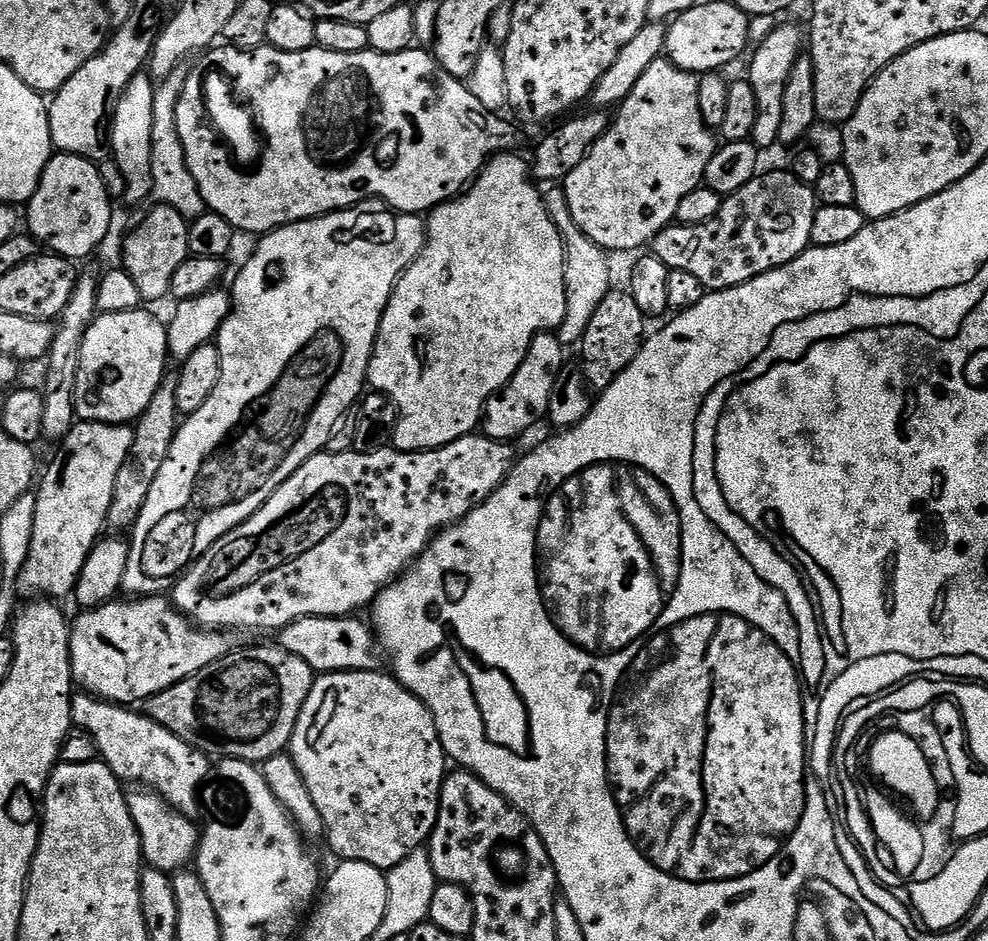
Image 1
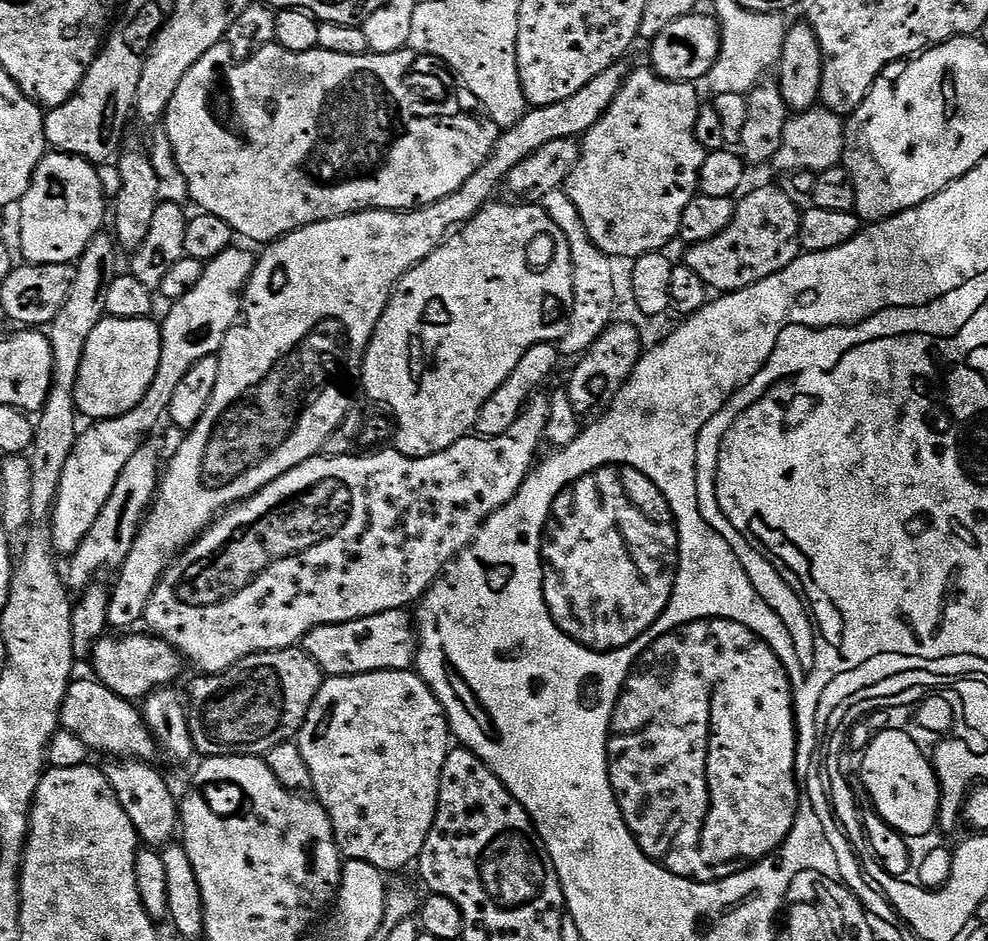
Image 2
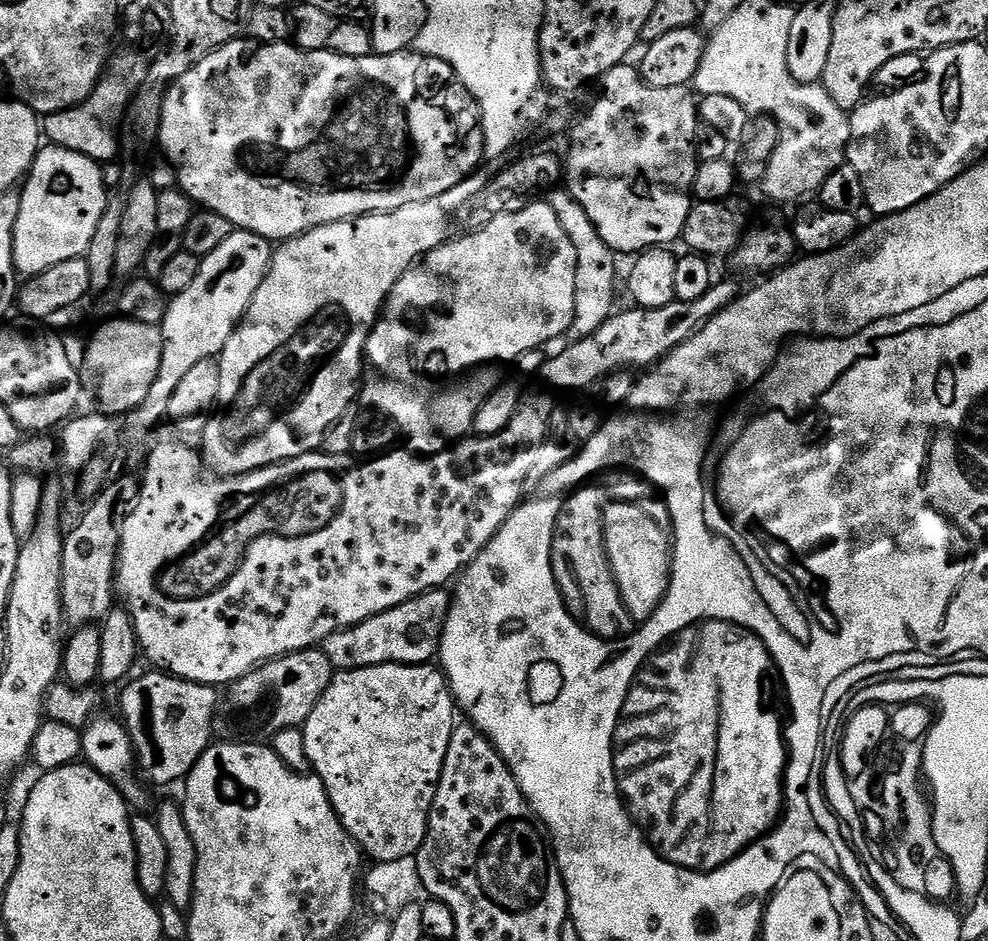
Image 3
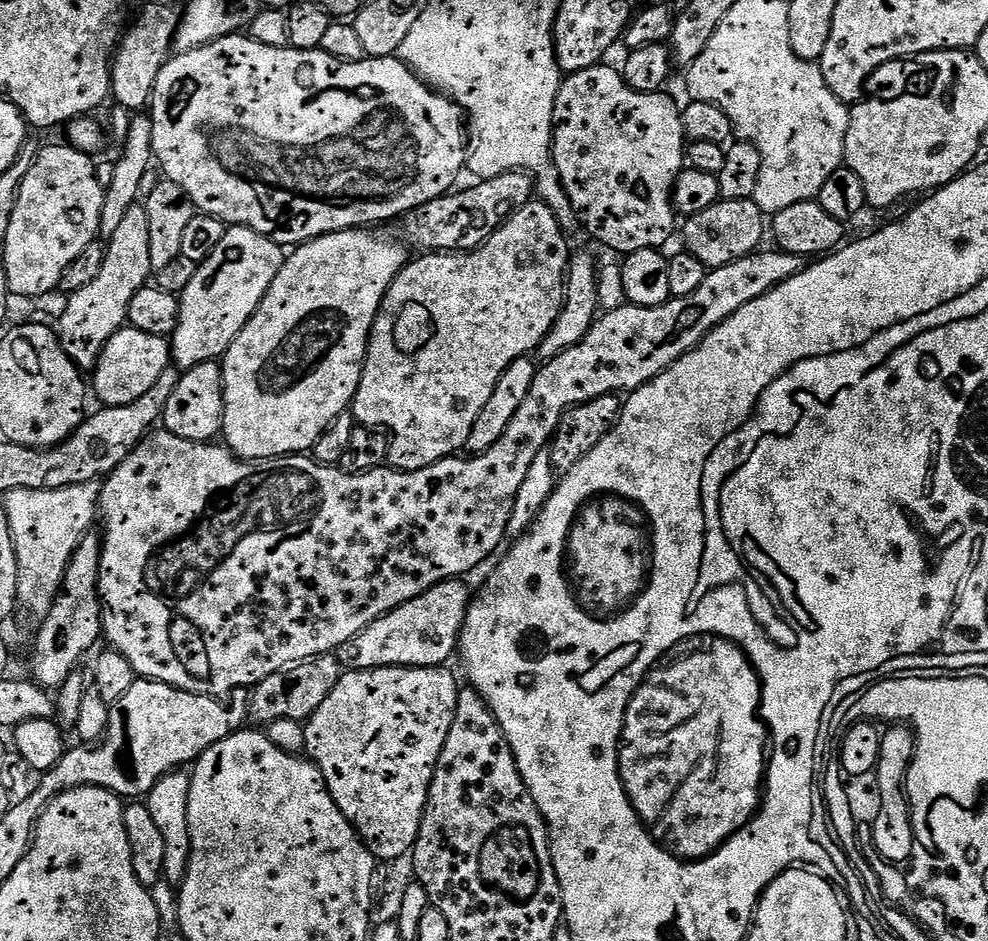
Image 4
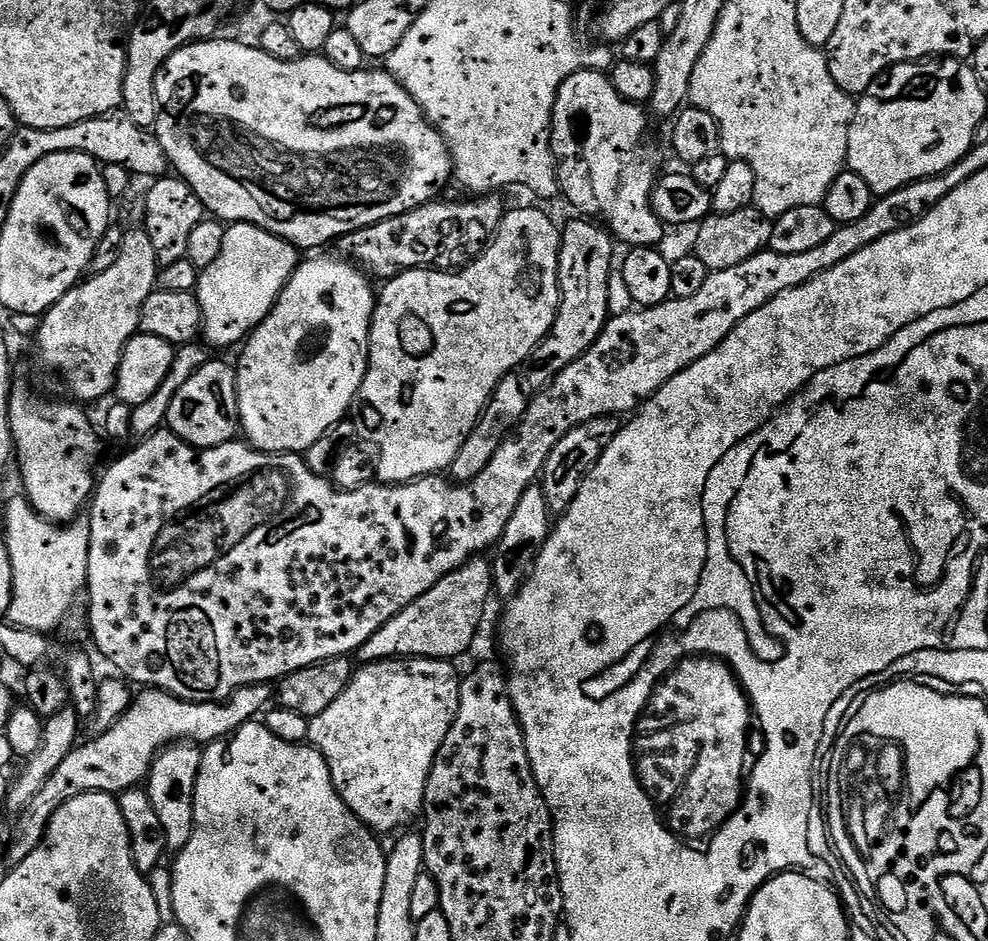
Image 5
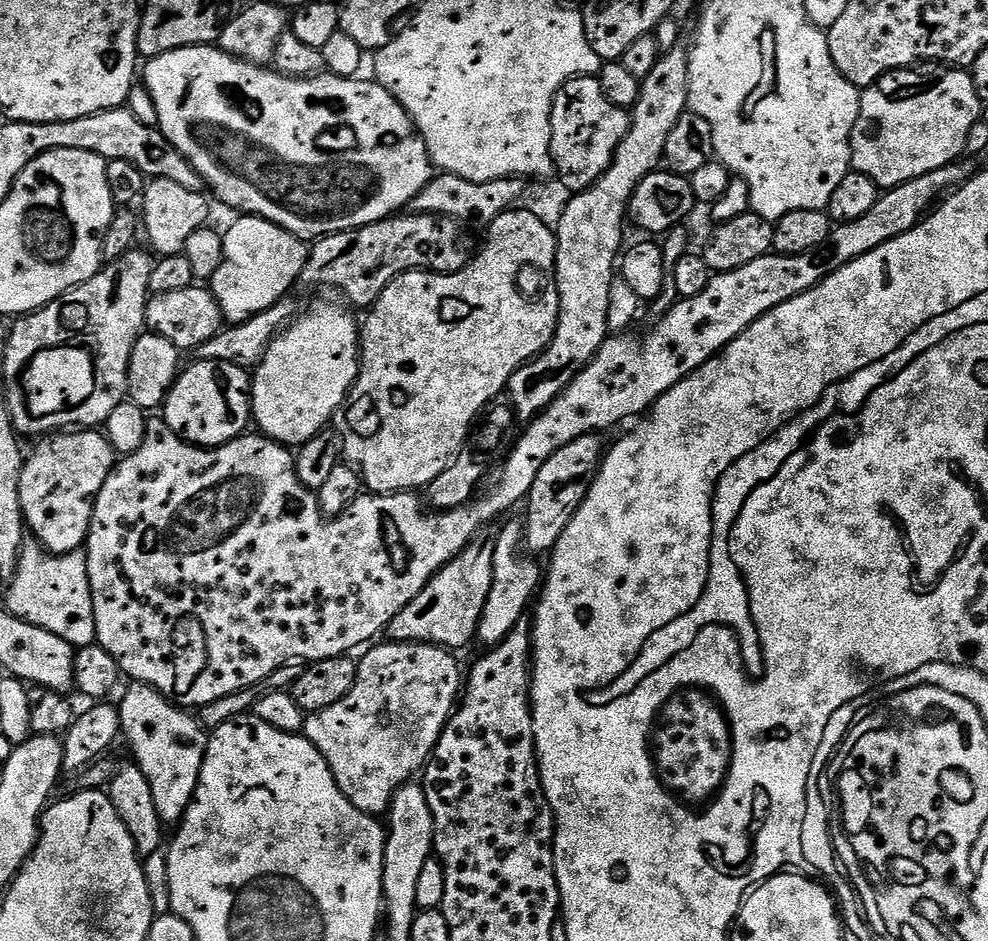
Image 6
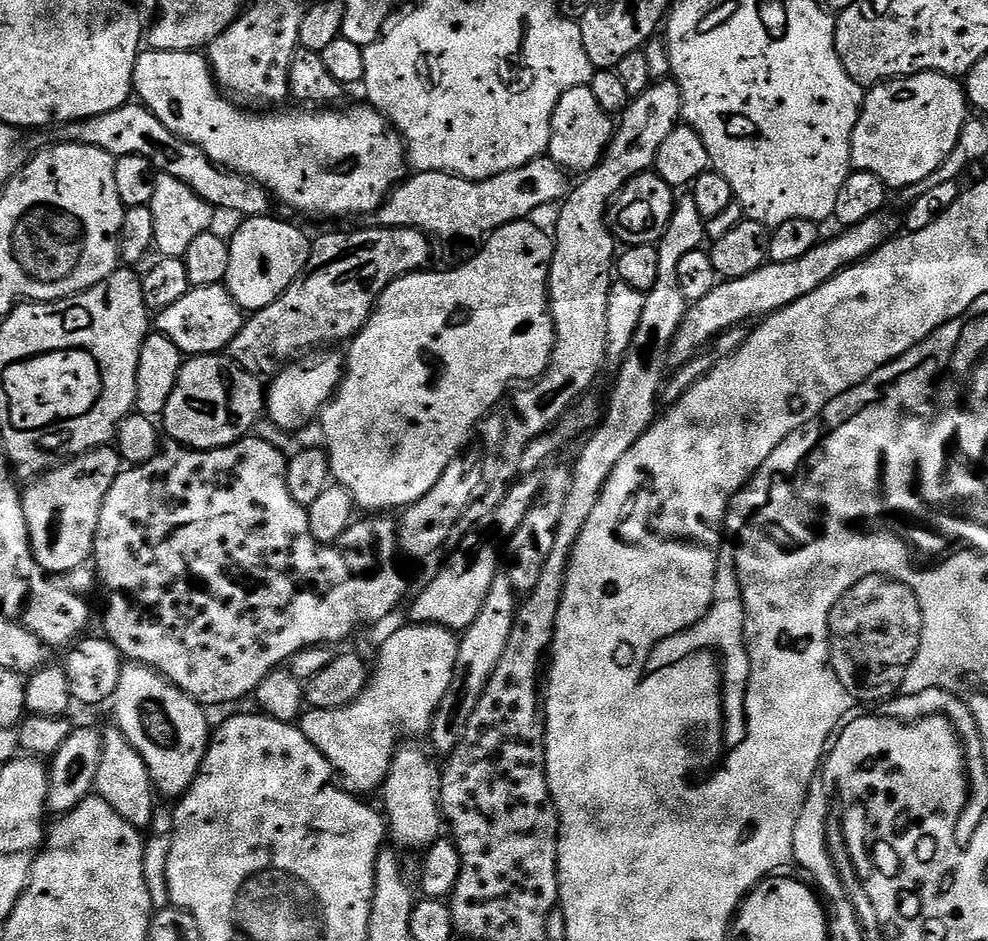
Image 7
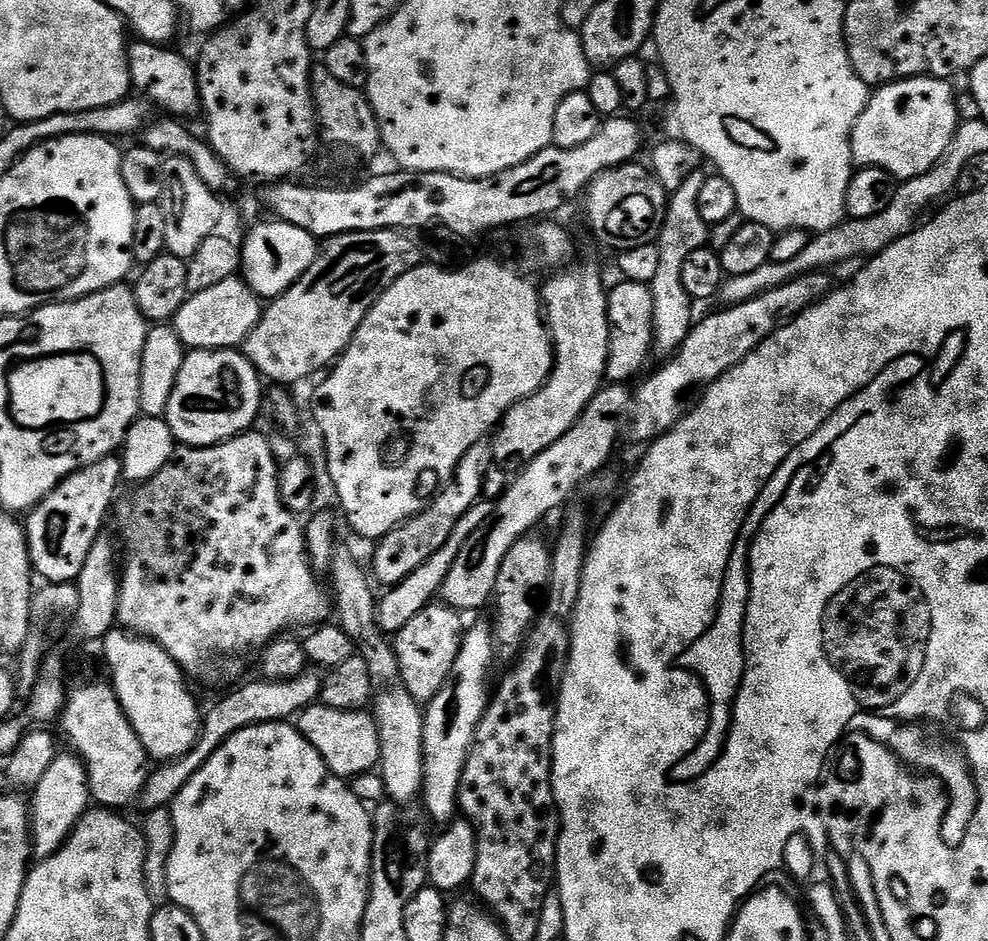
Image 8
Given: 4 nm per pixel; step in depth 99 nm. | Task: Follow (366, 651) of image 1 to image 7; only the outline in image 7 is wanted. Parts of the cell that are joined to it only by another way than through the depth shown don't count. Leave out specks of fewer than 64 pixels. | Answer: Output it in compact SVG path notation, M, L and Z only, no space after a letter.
M524 474L519 480L520 484L513 483L508 488L508 496L502 498L499 506L455 545L453 552L456 553L449 558L448 565L417 594L412 604L411 623L437 624L460 634L472 625L474 618L478 618L478 610L482 610L486 594L490 594L490 582L494 582L501 567L502 549L514 530L522 526L522 518L526 518L540 494L542 480L539 475Z

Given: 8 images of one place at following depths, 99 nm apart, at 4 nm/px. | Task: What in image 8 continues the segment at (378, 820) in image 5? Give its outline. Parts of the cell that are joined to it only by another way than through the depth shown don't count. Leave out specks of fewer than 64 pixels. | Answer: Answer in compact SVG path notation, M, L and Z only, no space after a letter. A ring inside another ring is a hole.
M433 602L414 614L414 618L410 618L410 622L406 622L406 626L395 633L394 647L402 682L406 682L406 690L410 690L415 700L431 702L438 690L442 690L450 670L454 670L454 658L458 658L460 637L466 631L464 620L465 617L450 605ZM319 702L309 704L298 716L300 733L322 754L326 766L335 776L360 776L377 767L380 762L380 743L376 722L367 711L347 712L327 708Z

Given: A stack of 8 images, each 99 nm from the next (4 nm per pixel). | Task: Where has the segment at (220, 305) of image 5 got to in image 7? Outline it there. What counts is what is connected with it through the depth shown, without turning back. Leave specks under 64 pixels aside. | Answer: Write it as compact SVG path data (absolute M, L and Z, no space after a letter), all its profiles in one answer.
M275 215L249 216L233 236L230 236L230 270L226 270L224 284L234 302L251 314L270 306L298 278L312 253L310 236L300 228L275 220Z

